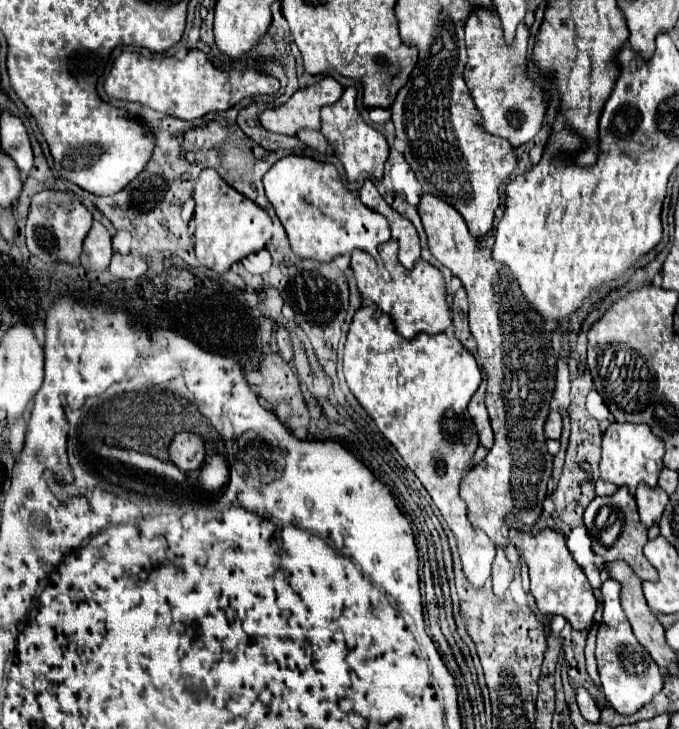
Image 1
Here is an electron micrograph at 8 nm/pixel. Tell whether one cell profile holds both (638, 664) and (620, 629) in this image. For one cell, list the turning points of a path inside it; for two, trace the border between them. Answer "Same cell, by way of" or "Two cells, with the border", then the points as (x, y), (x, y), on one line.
Same cell, by way of (636, 647)

